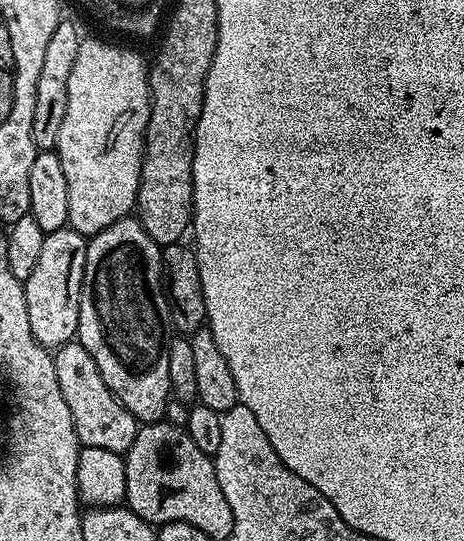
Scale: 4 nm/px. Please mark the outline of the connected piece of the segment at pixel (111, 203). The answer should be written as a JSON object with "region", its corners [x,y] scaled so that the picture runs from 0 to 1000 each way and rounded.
{"region":[[[177,70],[170,100],[162,105],[162,120],[153,124],[153,142],[144,148],[144,209],[136,220],[136,233],[127,238],[127,261],[119,274],[127,298],[136,298],[136,327],[144,331],[147,418],[172,434],[185,438],[211,434],[216,427],[231,423],[231,416],[248,416],[248,409],[272,403],[293,384],[295,351],[304,333],[304,290],[313,283],[313,240],[321,229],[323,189],[317,116],[304,111],[300,96],[284,94],[278,87],[259,87],[252,79],[233,79],[226,72]]]}

